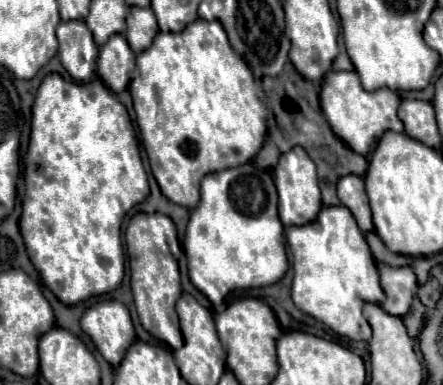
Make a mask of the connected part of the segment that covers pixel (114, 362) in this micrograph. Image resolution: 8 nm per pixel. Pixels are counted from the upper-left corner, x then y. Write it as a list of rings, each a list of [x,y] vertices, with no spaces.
[[[102,301],[90,307],[80,327],[112,367],[120,365],[126,349],[136,339],[130,313],[126,305],[118,301]]]

